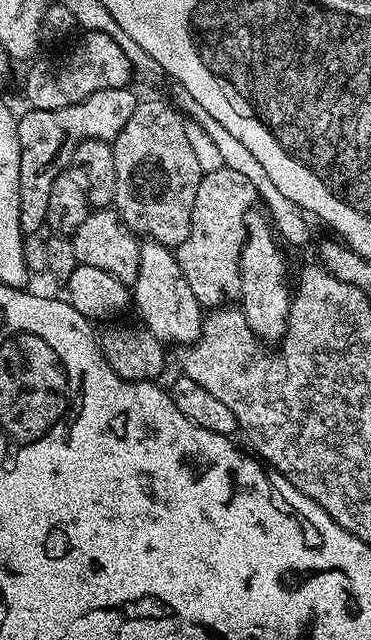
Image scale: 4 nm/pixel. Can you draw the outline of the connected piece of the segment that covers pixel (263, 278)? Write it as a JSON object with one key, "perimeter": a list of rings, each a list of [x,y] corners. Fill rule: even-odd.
{"perimeter":[[[254,211],[249,214],[248,235],[244,238],[244,246],[240,252],[240,291],[238,294],[239,308],[244,310],[246,315],[246,323],[250,327],[250,331],[254,331],[254,335],[261,343],[279,343],[284,338],[288,330],[288,312],[292,306],[290,296],[290,285],[288,289],[288,265],[284,262],[284,253],[281,242],[278,240],[278,234],[272,223],[260,211]]]}

